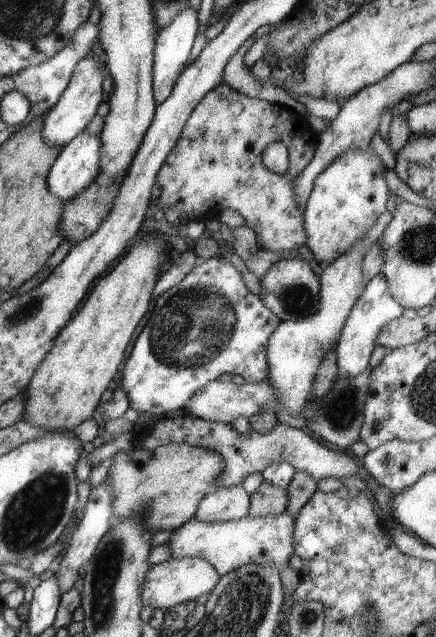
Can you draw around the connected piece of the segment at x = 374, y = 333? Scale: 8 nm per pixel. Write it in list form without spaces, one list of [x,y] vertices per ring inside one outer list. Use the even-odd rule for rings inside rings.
[[[379,273],[367,282],[368,286],[364,288],[364,294],[361,295],[359,302],[353,307],[352,314],[349,315],[340,342],[334,348],[335,356],[337,356],[338,378],[343,378],[343,376],[355,378],[361,372],[367,372],[370,369],[371,352],[375,350],[377,344],[377,336],[384,330],[384,326],[388,322],[401,317],[403,314],[404,308],[393,298],[385,275]]]

